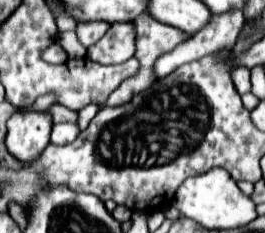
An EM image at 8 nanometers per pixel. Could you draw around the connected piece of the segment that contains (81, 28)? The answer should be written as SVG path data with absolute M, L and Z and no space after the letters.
M87 21L87 23L79 23L75 33L77 33L81 45L89 47L95 41L99 41L107 29L109 29L109 23L105 23L105 21Z

